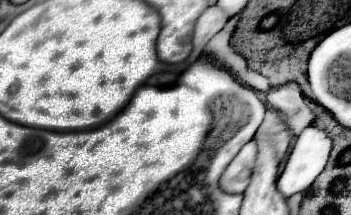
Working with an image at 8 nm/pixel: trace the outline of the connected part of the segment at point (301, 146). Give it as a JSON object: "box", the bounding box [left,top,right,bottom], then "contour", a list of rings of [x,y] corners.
{"box":[278,126,330,198],"contour":[[[308,126],[293,145],[286,168],[280,174],[278,190],[290,198],[312,186],[314,178],[324,170],[330,154],[330,136],[314,126]]]}

